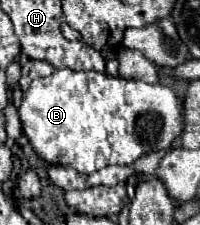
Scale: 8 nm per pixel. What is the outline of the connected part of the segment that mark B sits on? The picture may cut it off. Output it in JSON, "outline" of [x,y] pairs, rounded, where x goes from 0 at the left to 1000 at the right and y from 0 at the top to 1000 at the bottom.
{"outline":[[[355,302],[165,356],[115,409],[95,524],[195,702],[355,738],[405,773],[465,773],[545,729],[655,729],[745,667],[825,667],[915,578],[915,516],[855,391]]]}

